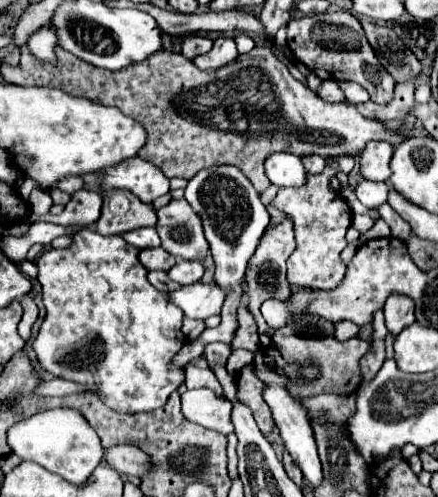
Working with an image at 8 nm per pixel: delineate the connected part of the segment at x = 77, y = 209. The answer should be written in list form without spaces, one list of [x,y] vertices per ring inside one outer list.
[[[80,189],[72,195],[60,215],[32,213],[29,222],[46,221],[64,225],[64,227],[90,227],[98,221],[102,209],[102,195],[96,191]]]

